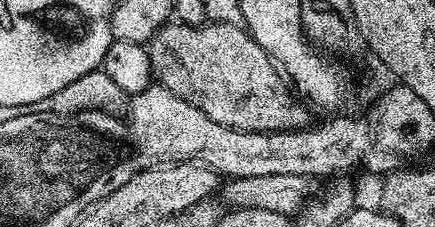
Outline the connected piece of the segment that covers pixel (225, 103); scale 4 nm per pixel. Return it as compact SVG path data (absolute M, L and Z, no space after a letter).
M168 23L151 36L146 47L154 80L185 103L193 103L197 111L205 111L213 123L246 133L306 129L312 124L312 110L292 92L280 66L243 25Z

